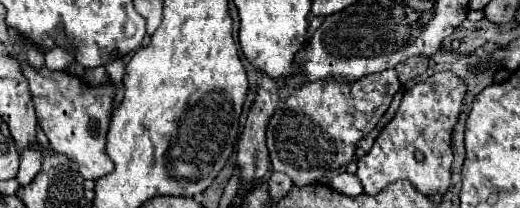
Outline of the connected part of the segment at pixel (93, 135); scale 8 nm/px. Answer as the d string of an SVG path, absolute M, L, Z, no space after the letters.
M21 62L21 70L29 82L37 122L49 138L53 152L65 154L69 160L73 160L77 172L85 180L97 180L99 176L109 174L113 170L113 162L105 154L105 144L115 106L115 82L109 78L105 84L89 86L65 70L53 72L47 66L33 68L29 62Z

